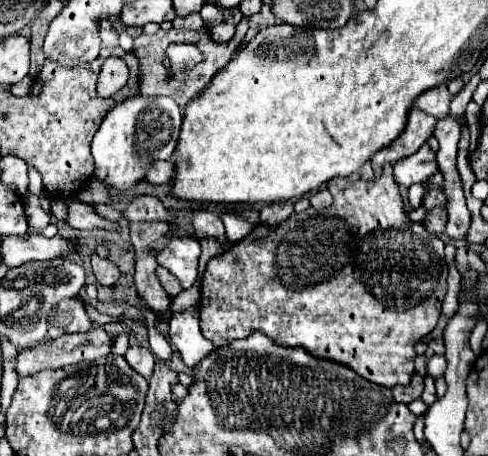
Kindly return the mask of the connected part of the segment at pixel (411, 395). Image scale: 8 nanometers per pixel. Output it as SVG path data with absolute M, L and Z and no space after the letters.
M413 375L413 379L411 379L411 383L409 385L399 385L399 387L393 387L393 397L395 397L395 401L399 401L399 403L411 403L411 401L415 401L415 399L419 399L421 397L421 393L423 393L423 377L421 375Z

